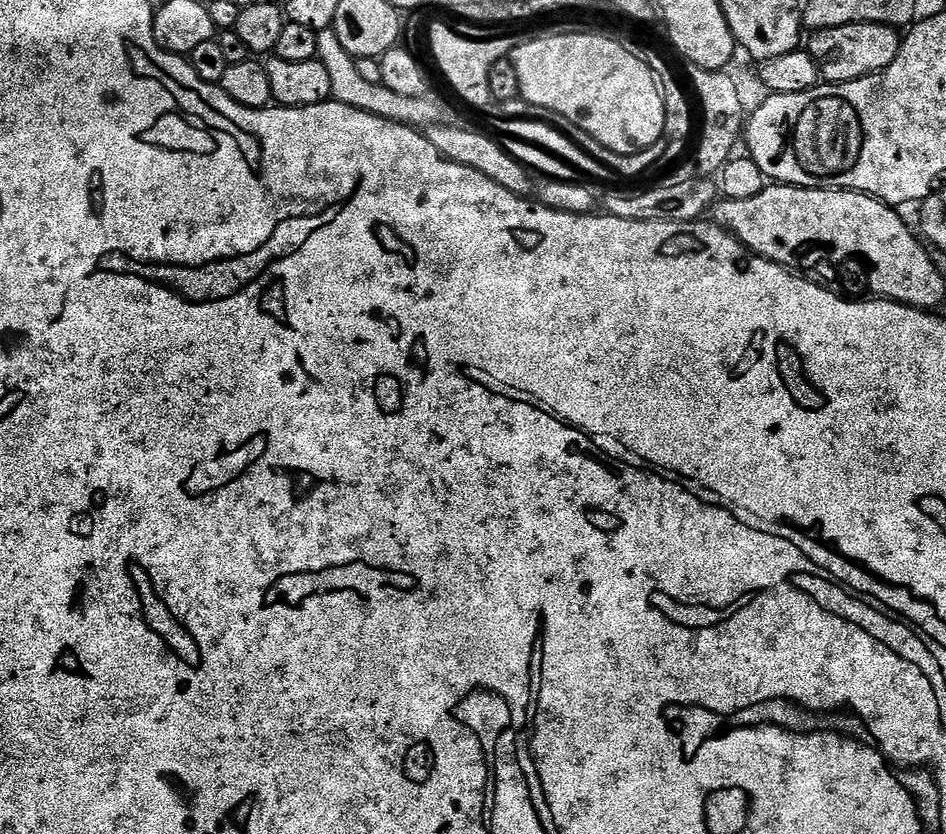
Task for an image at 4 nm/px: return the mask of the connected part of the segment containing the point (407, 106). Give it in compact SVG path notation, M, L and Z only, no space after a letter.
M332 27L316 33L316 37L318 38L316 59L322 62L322 66L326 66L326 71L330 74L331 99L354 110L362 110L366 114L374 114L378 118L386 118L395 124L404 124L417 130L457 123L455 110L446 101L432 96L433 94L422 96L394 94L394 90L387 88L385 84L375 84L362 78L362 74L358 74L357 57L350 55L342 46L342 42L338 42L338 34Z

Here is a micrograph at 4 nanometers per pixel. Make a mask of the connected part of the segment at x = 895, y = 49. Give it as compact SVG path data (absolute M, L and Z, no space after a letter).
M851 24L837 28L821 28L807 37L806 51L809 52L818 66L821 77L827 83L841 84L866 78L875 72L886 70L900 53L901 33L884 24Z

